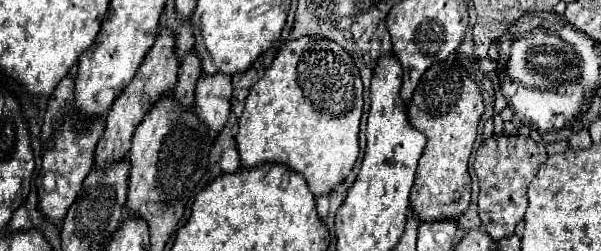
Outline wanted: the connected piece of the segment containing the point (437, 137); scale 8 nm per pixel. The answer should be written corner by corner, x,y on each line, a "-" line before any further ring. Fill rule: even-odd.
446,59
446,61
440,61
436,65
432,65
420,79
410,103
408,103
408,119
410,119
410,125
420,129
426,137
428,137
428,143
424,147
424,153
418,161
418,169
416,169
416,181
414,181
414,187
412,187
412,193
410,193
410,203
412,203
412,211
420,217
420,221
442,221
442,219
456,219
460,217
468,205
470,205
470,175
468,175
468,159
470,159
470,153
472,153
472,147
474,147
474,139
476,139
476,131
478,131
478,123
480,123
480,117
484,113
484,103
482,103
482,95
480,95
480,89
478,85
470,79
466,67
458,61
458,59

